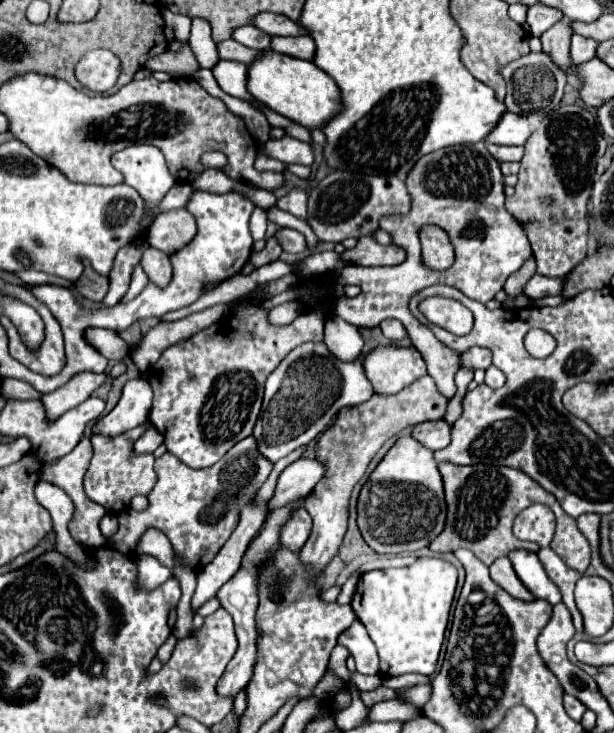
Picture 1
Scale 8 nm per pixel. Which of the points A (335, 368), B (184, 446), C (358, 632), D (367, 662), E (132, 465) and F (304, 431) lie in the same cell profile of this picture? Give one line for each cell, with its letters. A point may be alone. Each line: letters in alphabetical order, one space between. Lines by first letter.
A F
B
C D
E

